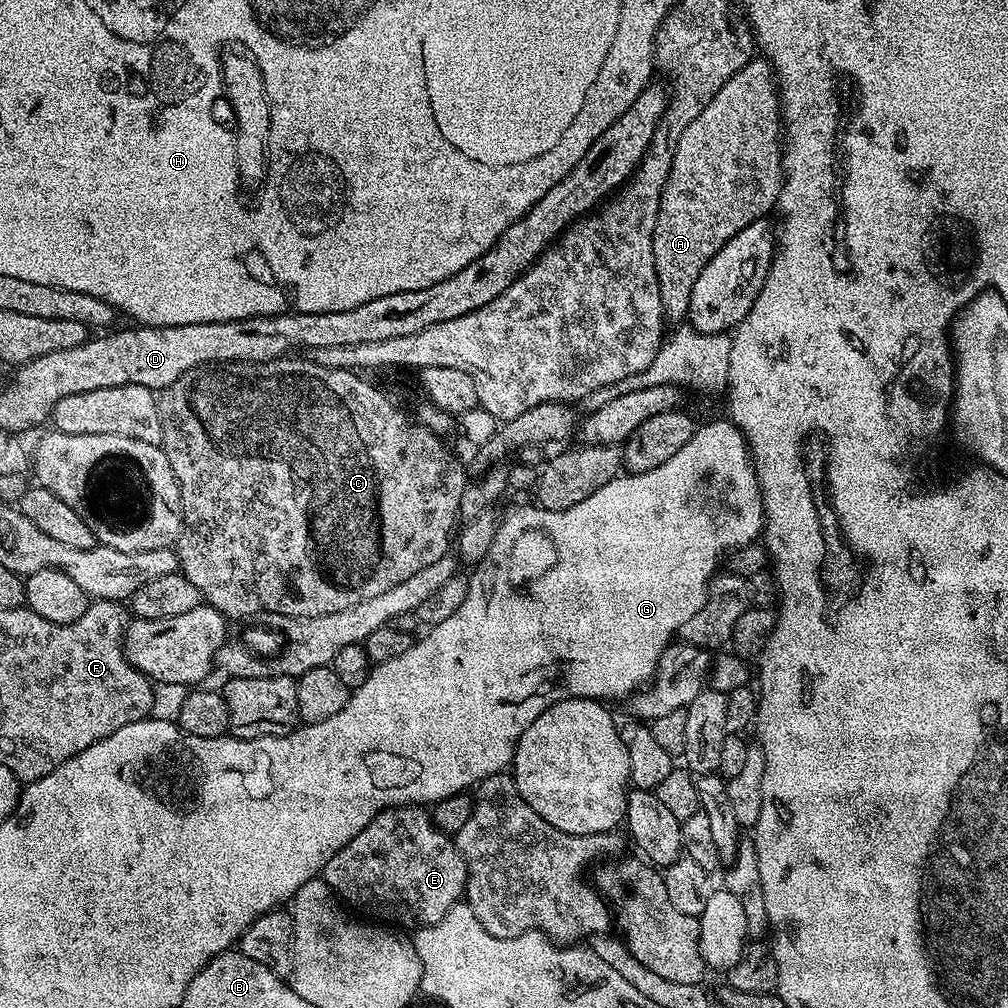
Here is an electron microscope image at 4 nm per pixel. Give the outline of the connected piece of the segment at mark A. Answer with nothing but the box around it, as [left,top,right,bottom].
[652,58,784,321]

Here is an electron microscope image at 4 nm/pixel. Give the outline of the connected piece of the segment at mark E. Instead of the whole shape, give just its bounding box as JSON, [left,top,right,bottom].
[322,806,468,930]

